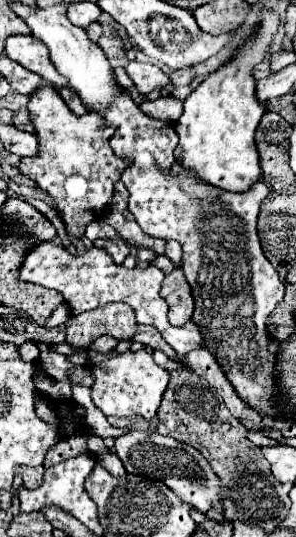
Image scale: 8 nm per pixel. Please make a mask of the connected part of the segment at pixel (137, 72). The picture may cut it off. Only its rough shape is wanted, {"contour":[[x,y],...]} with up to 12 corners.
{"contour":[[129,62],[127,76],[141,94],[163,90],[171,80],[153,64]]}

